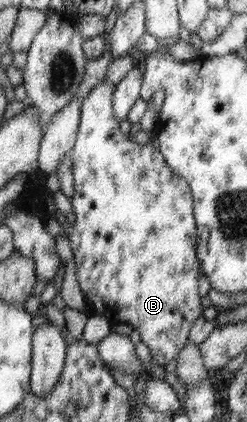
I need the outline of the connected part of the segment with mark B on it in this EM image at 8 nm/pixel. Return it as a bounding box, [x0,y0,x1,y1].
[66,78,202,365]

